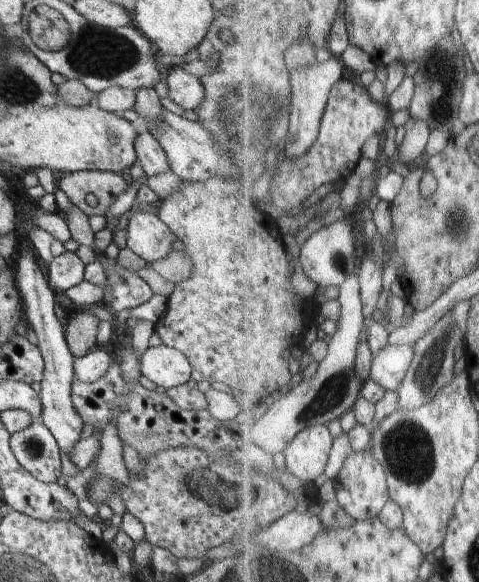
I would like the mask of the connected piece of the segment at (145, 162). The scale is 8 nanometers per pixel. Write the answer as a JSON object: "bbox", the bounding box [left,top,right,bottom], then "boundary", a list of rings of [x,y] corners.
{"bbox":[134,130,170,177],"boundary":[[[149,130],[136,135],[134,146],[136,159],[148,177],[170,173],[166,153]]]}

